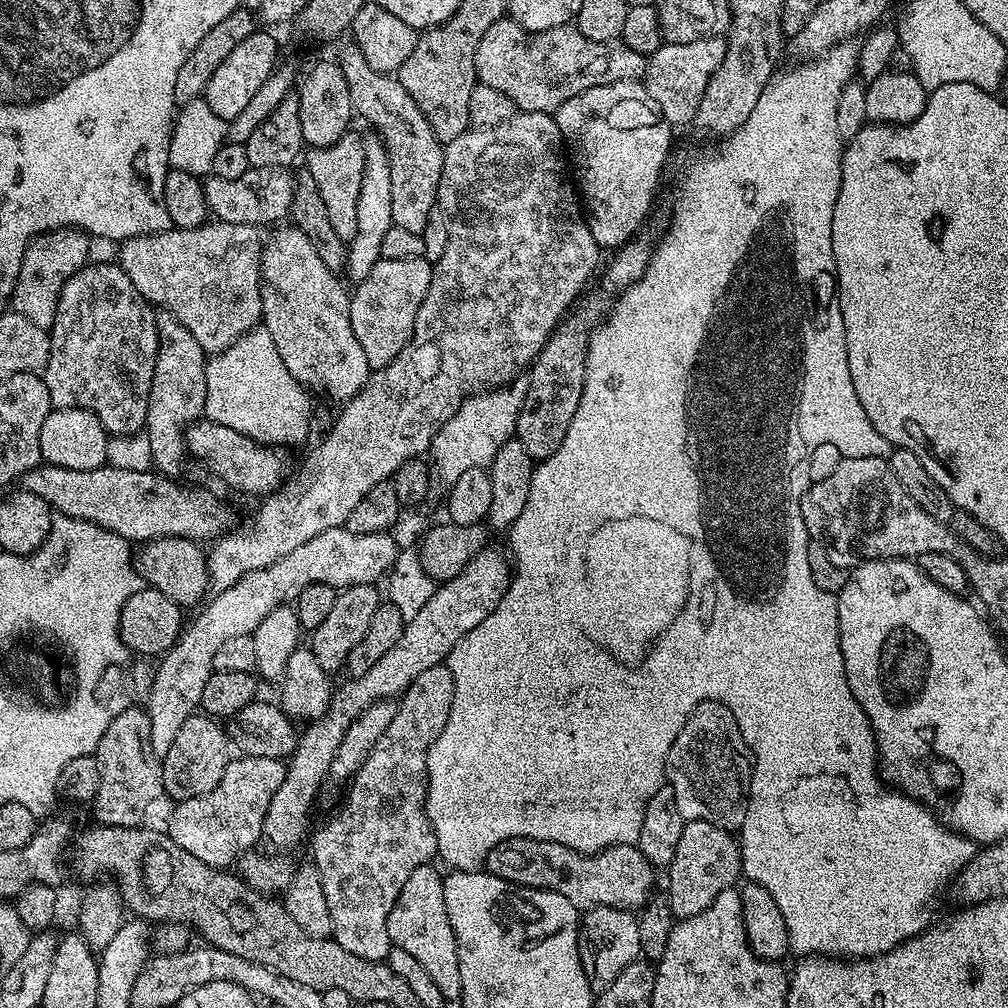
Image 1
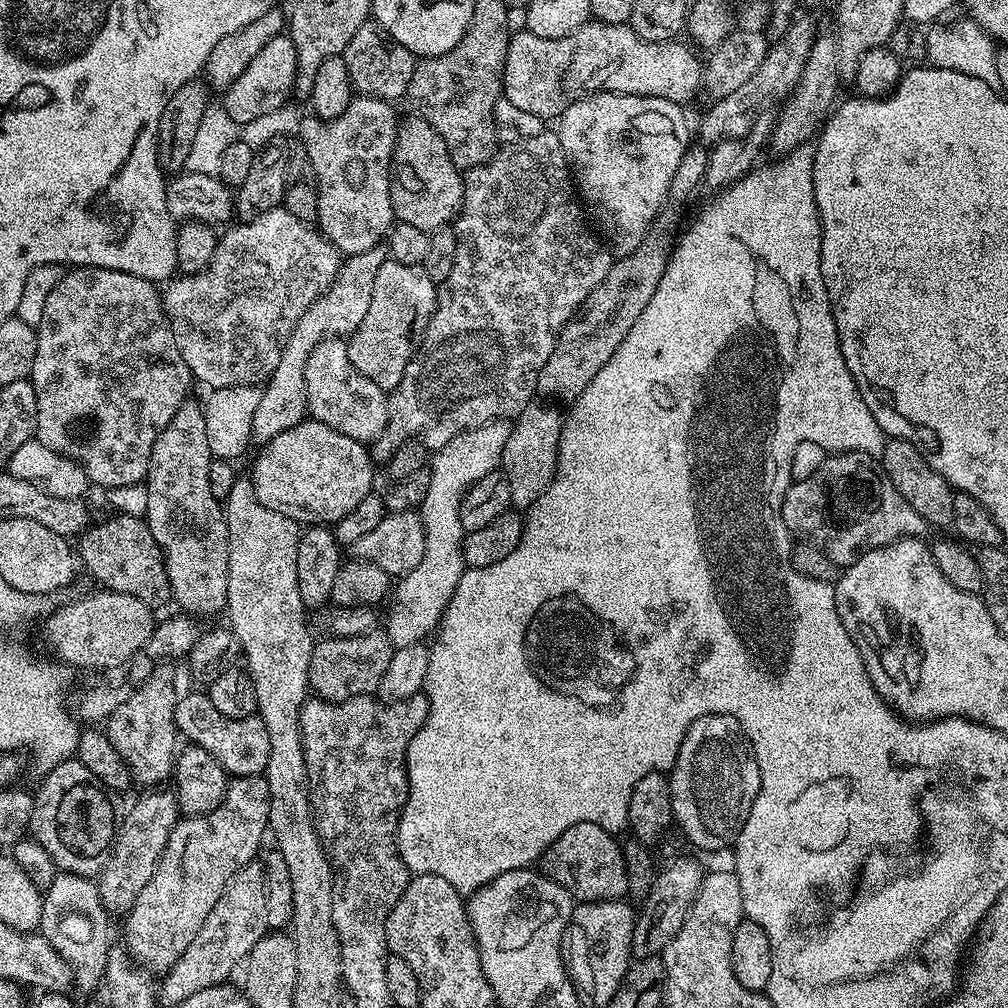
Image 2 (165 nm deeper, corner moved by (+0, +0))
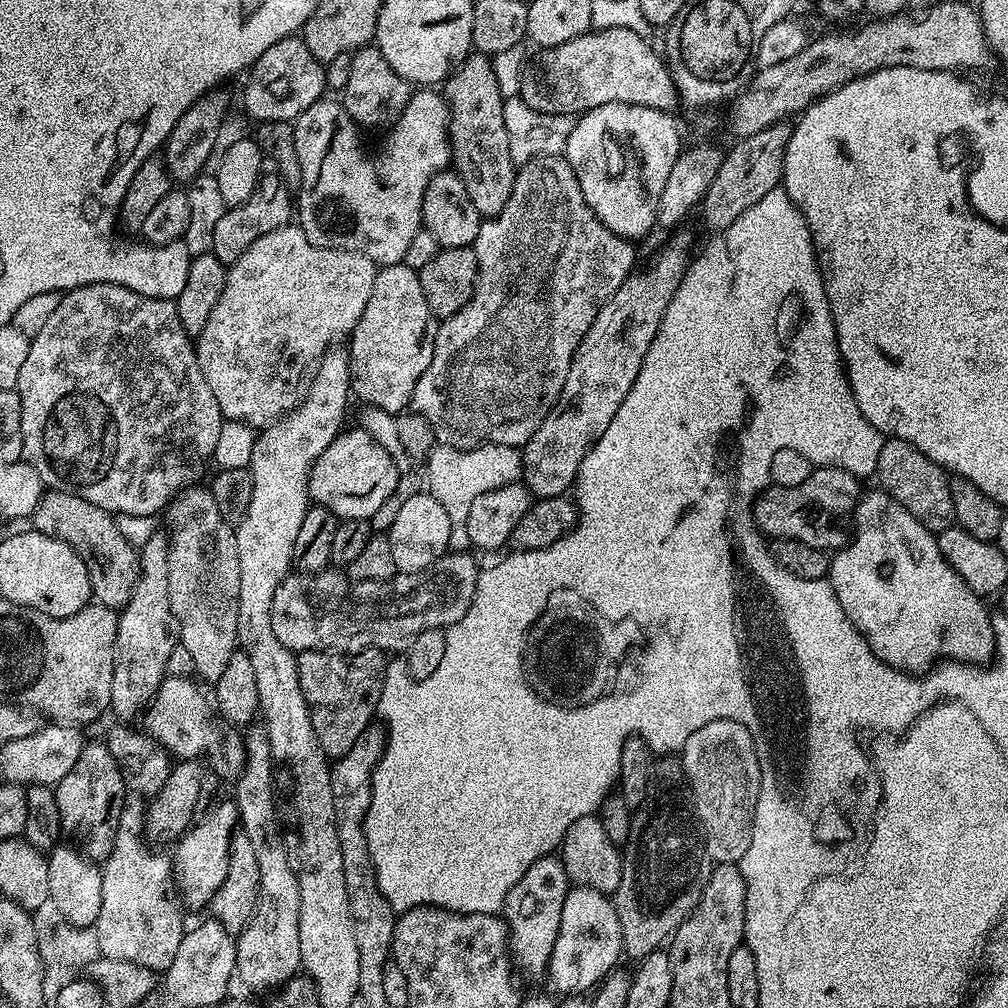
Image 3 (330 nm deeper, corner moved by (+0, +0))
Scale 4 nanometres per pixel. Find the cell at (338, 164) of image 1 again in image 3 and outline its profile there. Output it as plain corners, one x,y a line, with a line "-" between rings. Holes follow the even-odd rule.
436,90
413,91
406,110
387,129
380,153
371,160
364,153
360,141
362,129
346,114
339,99
321,98
314,102
292,124
294,150
298,154
298,166
302,170
300,188
294,194
294,216
298,227
314,242
314,246
337,248
347,252
361,252
378,266
399,264
414,234
422,230
422,198
426,186
430,186
437,172
452,164
452,143
448,141
448,104

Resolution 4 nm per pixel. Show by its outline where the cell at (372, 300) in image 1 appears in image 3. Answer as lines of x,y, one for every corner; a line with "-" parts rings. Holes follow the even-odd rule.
385,264
374,278
374,290
370,290
370,302
366,302
366,310
362,310
362,318
350,333
348,348
348,382
350,392
361,401
361,405
378,410
386,410
400,414
411,405
414,386
418,386
418,378
426,374
426,366
430,366
432,357
432,337
434,335
434,317
428,309
426,294
422,294
420,273
415,268
399,264

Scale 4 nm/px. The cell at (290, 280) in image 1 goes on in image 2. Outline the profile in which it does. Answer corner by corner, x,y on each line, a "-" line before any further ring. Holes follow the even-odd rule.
343,339
323,340
304,364
308,416
311,419
361,442
375,442
384,433
388,421
388,396
378,382
370,382
350,362
348,345

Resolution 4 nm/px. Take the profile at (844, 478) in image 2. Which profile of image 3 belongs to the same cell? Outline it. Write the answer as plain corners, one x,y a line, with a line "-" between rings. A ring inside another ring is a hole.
813,467
810,478
799,486
764,489
752,505
752,518
765,537
772,540
806,542
806,546
839,550
850,539
850,521
854,505
862,495
861,481
845,468

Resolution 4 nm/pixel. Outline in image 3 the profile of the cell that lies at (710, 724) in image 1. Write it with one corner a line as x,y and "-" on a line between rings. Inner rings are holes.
733,720
706,722
706,726
698,726
698,730
694,730
690,738
686,738
682,749
682,763
684,779
688,782
690,807
709,861
739,865
746,850
752,845
752,819
760,793
760,763
756,757
756,747
750,738
750,730

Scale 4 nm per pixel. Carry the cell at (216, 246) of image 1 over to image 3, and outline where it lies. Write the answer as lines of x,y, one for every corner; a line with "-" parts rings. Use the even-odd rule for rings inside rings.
292,222
262,234
258,242
250,245
246,254
227,269
222,298
218,298
206,326
194,340
200,373
206,386
210,386
210,394
218,398
225,421
237,420
253,430
263,430
291,412
302,399
302,385
309,369
329,348
343,341
340,339
345,339
362,318
377,271
378,265
361,252
314,246

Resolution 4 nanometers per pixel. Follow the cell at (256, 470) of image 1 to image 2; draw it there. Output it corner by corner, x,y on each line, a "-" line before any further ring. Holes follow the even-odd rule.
305,418
298,426
282,430
282,434
270,438
259,451
250,473
258,502
277,514
286,514
286,518
295,520
301,526
335,525
336,521
346,518
346,514
350,514
362,498
373,495
372,479
376,472
372,469
371,451
361,441
346,438
346,434
338,434
338,430
330,430
330,426
317,420

